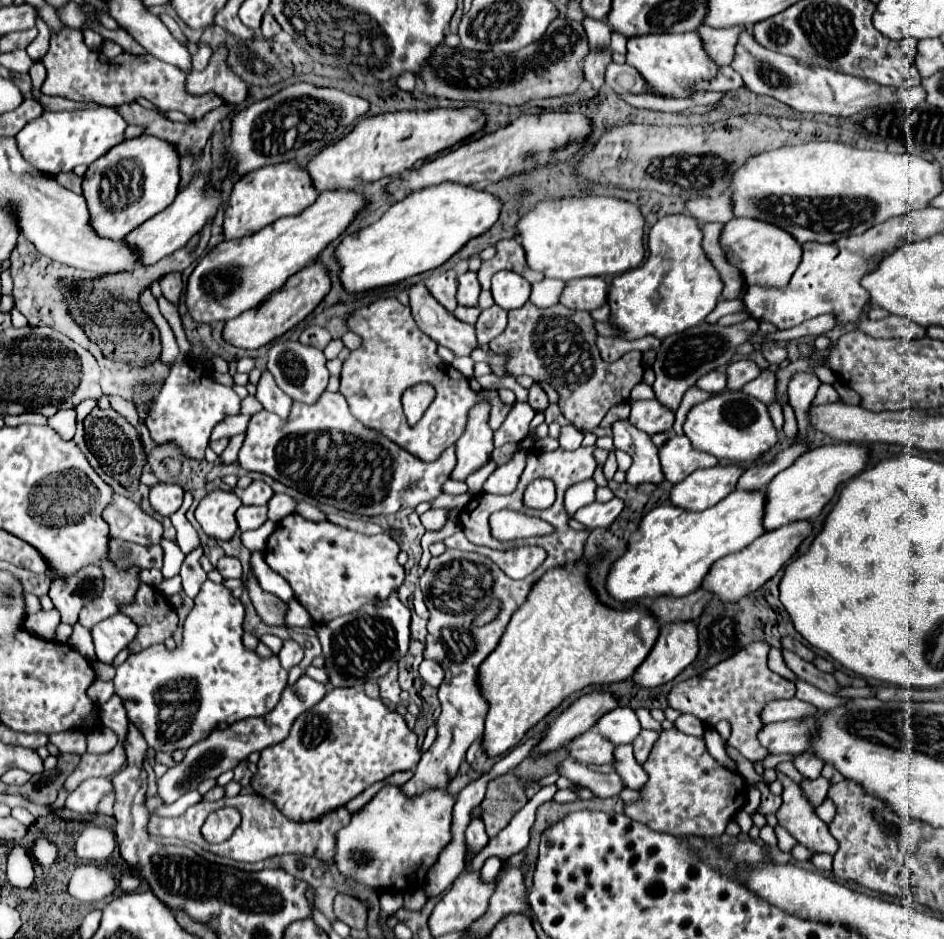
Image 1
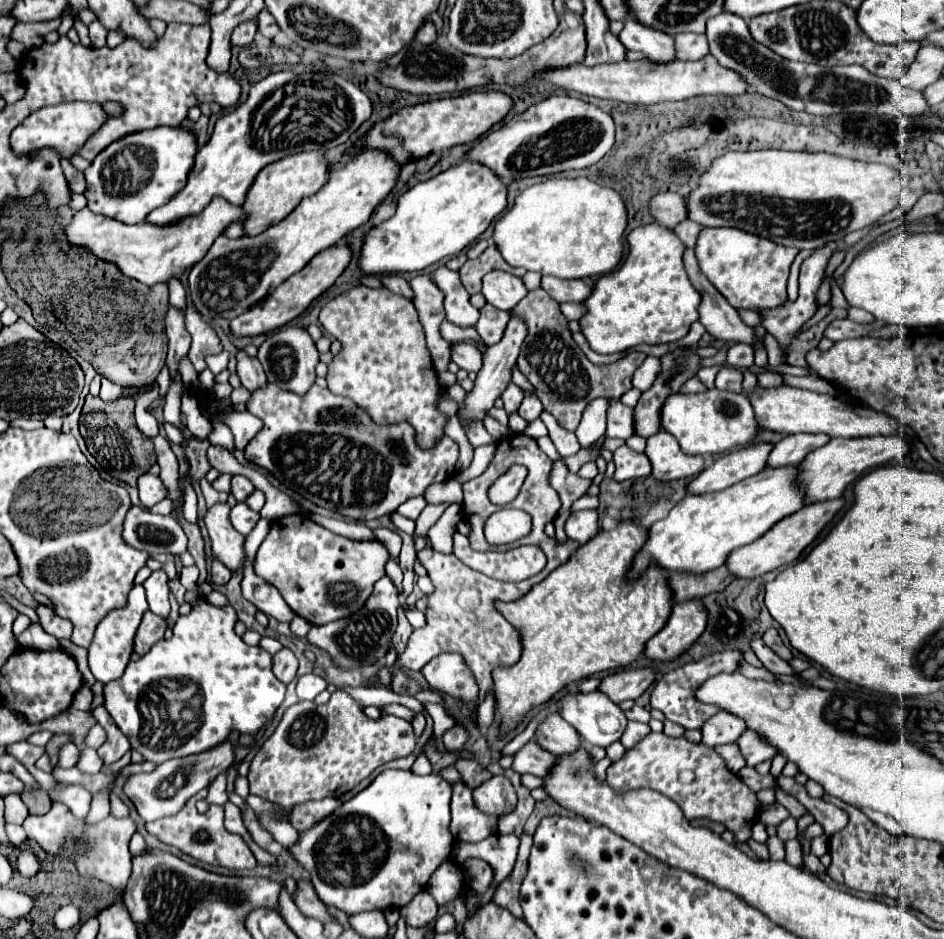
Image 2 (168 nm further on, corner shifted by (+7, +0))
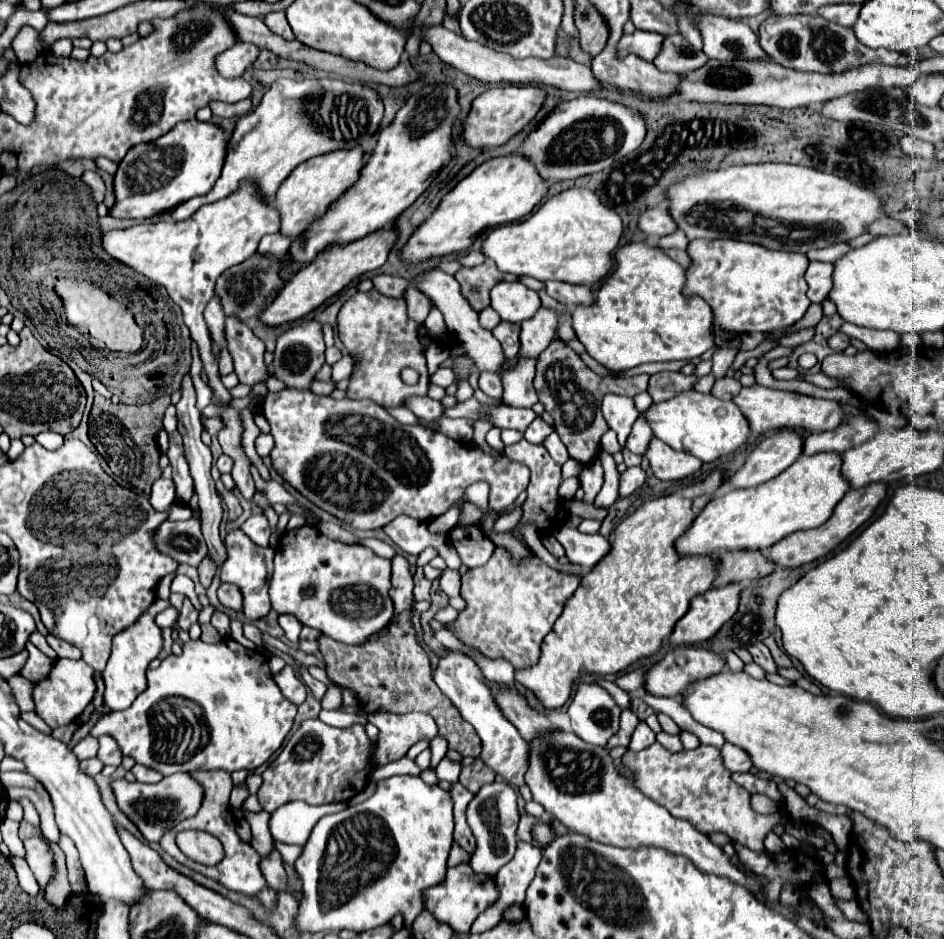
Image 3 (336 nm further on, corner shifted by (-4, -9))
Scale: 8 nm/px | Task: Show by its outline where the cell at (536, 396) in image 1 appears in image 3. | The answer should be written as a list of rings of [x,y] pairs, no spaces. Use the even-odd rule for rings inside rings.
[[[535,417],[535,421],[527,427],[525,431],[525,439],[531,441],[531,443],[543,443],[549,435],[553,433],[553,427],[549,423],[545,423],[541,417]]]

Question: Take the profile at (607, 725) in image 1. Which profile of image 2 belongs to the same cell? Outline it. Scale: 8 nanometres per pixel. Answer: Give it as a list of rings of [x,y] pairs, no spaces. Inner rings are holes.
[[[590,692],[590,694],[568,694],[568,696],[564,696],[560,702],[551,704],[546,709],[543,708],[528,724],[526,729],[510,741],[511,747],[507,744],[502,749],[501,755],[507,755],[506,749],[509,750],[508,755],[514,755],[519,751],[532,739],[539,723],[545,719],[545,715],[553,712],[559,713],[570,726],[574,726],[574,728],[578,730],[578,734],[584,738],[584,742],[590,742],[590,744],[602,746],[602,748],[606,748],[606,746],[610,746],[612,742],[620,740],[620,736],[624,734],[624,730],[626,730],[626,726],[628,726],[628,720],[626,720],[622,708],[620,708],[618,704],[612,704],[612,700],[608,700],[604,694],[600,694],[600,692]]]

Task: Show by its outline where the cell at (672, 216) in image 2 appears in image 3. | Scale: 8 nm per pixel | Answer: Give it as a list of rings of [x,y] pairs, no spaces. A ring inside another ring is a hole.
[[[655,207],[655,209],[647,209],[637,223],[639,231],[643,231],[645,235],[655,235],[655,237],[663,237],[669,235],[675,229],[675,221],[671,221],[671,217],[667,217],[667,207]]]

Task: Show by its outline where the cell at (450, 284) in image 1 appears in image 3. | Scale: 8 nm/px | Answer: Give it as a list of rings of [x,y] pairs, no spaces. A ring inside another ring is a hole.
[[[409,285],[405,289],[405,295],[403,295],[405,303],[407,303],[407,315],[415,321],[415,317],[427,317],[429,315],[429,309],[431,309],[431,301],[419,293],[417,289],[413,289],[413,285]]]

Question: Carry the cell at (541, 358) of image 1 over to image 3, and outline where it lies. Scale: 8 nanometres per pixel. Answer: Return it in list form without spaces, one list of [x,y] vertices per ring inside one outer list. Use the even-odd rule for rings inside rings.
[[[555,339],[537,359],[535,389],[545,411],[553,417],[555,433],[561,437],[563,445],[567,447],[569,457],[579,465],[585,465],[599,455],[601,435],[609,429],[607,423],[603,421],[603,415],[599,413],[599,401],[607,393],[635,397],[637,393],[647,389],[647,381],[649,381],[647,375],[637,375],[627,379],[599,377],[579,359],[579,355],[571,347],[567,347],[561,339]]]

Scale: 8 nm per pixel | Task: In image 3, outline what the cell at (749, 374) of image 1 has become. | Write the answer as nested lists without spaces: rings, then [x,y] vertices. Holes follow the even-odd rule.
[[[723,377],[723,379],[717,379],[717,381],[715,381],[715,385],[713,385],[713,389],[711,389],[711,395],[717,397],[717,399],[727,401],[727,399],[735,397],[735,393],[739,393],[739,389],[741,389],[741,383],[739,383],[737,379],[733,379],[733,377]]]

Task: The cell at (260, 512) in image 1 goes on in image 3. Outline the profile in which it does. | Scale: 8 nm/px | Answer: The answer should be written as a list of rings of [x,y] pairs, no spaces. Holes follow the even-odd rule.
[[[251,515],[243,525],[241,529],[261,547],[267,547],[269,545],[269,535],[271,535],[271,529],[269,529],[269,523],[267,523],[267,517],[265,515]]]

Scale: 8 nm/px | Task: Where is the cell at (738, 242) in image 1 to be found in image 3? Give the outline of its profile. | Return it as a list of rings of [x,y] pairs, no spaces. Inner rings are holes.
[[[689,241],[687,253],[691,257],[691,265],[685,271],[685,297],[699,295],[713,309],[713,325],[721,331],[733,335],[745,333],[769,333],[777,329],[791,327],[799,321],[811,301],[807,299],[807,283],[803,279],[809,259],[803,253],[777,253],[771,249],[763,249],[761,245],[747,245],[743,241]]]

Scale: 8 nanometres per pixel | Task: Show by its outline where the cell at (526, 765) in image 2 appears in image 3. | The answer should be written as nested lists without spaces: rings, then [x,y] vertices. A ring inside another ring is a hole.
[[[447,649],[447,653],[443,655],[435,669],[435,683],[455,703],[461,717],[469,721],[477,735],[481,737],[483,743],[481,759],[485,761],[485,765],[493,769],[497,775],[501,775],[509,785],[515,787],[525,785],[523,773],[527,771],[527,741],[519,735],[515,725],[511,725],[503,717],[503,713],[499,713],[495,701],[491,701],[491,691],[487,689],[487,685],[483,685],[483,673],[477,667],[477,663],[459,651]]]

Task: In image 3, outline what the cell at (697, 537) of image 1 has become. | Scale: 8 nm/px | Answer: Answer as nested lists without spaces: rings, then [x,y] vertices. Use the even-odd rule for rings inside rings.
[[[841,453],[801,455],[779,477],[763,485],[715,497],[675,547],[691,555],[713,555],[717,549],[767,549],[795,531],[823,525],[849,489],[841,473]]]

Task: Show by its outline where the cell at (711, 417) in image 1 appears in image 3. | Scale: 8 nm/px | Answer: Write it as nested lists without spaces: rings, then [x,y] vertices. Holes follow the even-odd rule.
[[[695,389],[683,391],[669,401],[653,403],[641,415],[657,439],[675,451],[687,451],[695,455],[703,463],[711,463],[727,453],[733,453],[747,441],[751,433],[745,417],[739,415],[739,409],[735,409],[735,403],[719,401],[717,397],[697,393]]]

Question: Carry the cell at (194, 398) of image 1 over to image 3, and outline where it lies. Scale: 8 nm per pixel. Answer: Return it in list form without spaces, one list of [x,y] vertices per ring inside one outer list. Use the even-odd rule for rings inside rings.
[[[251,467],[251,475],[253,475],[253,479],[255,479],[257,491],[259,491],[271,505],[275,505],[275,503],[281,503],[281,505],[297,503],[297,501],[295,501],[279,483],[271,483],[271,481],[261,479],[261,475],[259,475],[259,471],[257,471],[255,467]]]

